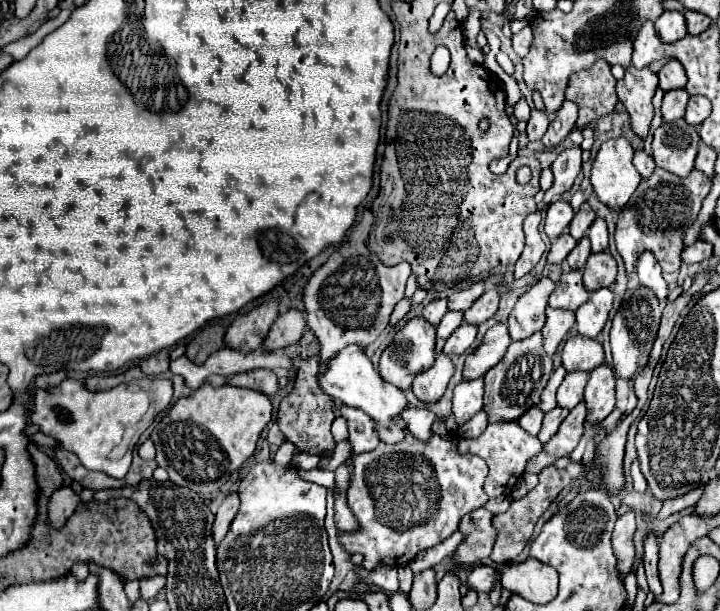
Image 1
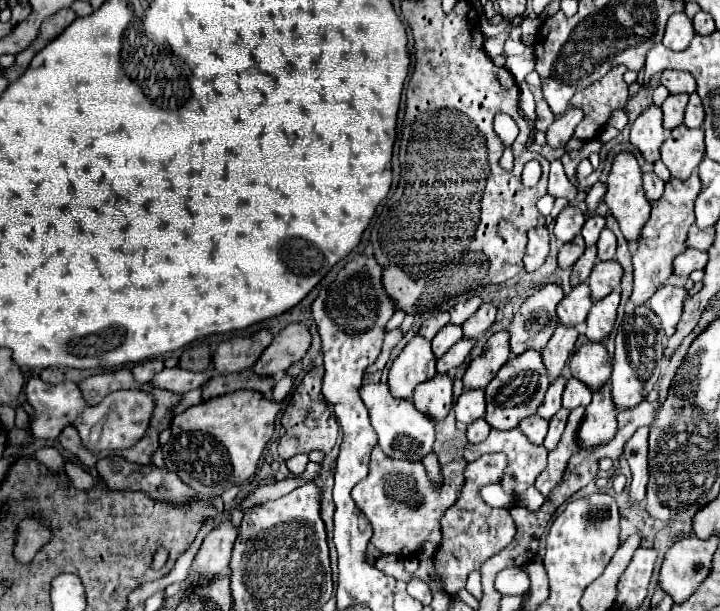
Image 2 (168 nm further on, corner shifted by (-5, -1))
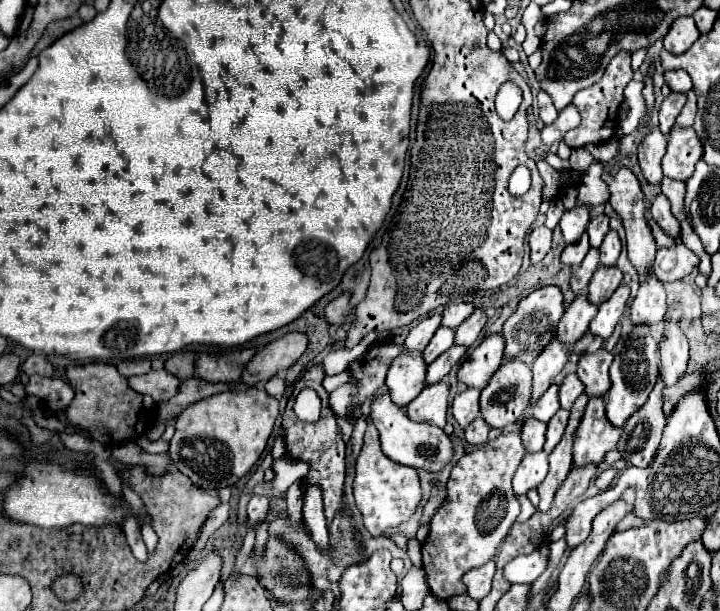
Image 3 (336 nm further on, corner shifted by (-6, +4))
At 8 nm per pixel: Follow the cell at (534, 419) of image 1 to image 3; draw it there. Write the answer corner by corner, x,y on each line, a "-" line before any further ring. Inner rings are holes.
529,417
523,421
521,425
521,441
523,441
523,447
531,453
535,451
541,451
543,449
543,443
545,443
545,431
547,431
547,423
543,421
537,421
535,417

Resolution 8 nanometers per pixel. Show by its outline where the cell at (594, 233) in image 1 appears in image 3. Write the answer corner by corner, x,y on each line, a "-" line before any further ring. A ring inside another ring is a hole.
609,231
601,243
601,263
611,267
615,265
617,257
619,257
619,251
621,251
621,241
619,241
619,235
615,231

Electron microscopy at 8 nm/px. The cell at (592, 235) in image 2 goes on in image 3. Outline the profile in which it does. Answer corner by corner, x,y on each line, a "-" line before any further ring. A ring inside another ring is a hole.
595,215
587,225
591,247
599,247
607,231
609,231
609,217
607,215

